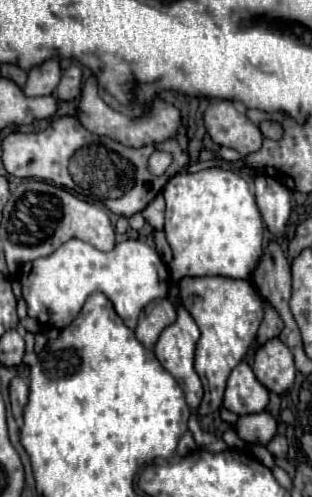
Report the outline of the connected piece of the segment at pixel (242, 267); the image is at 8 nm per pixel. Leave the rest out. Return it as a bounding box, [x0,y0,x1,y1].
[163,168,263,282]

